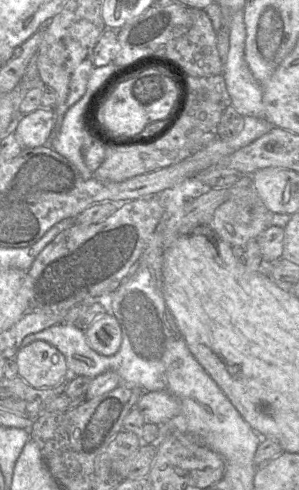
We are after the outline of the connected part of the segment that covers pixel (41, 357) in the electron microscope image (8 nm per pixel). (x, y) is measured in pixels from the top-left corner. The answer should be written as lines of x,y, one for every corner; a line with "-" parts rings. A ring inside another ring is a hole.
34,341
18,351
18,376
34,388
52,388
69,377
65,356
46,341

